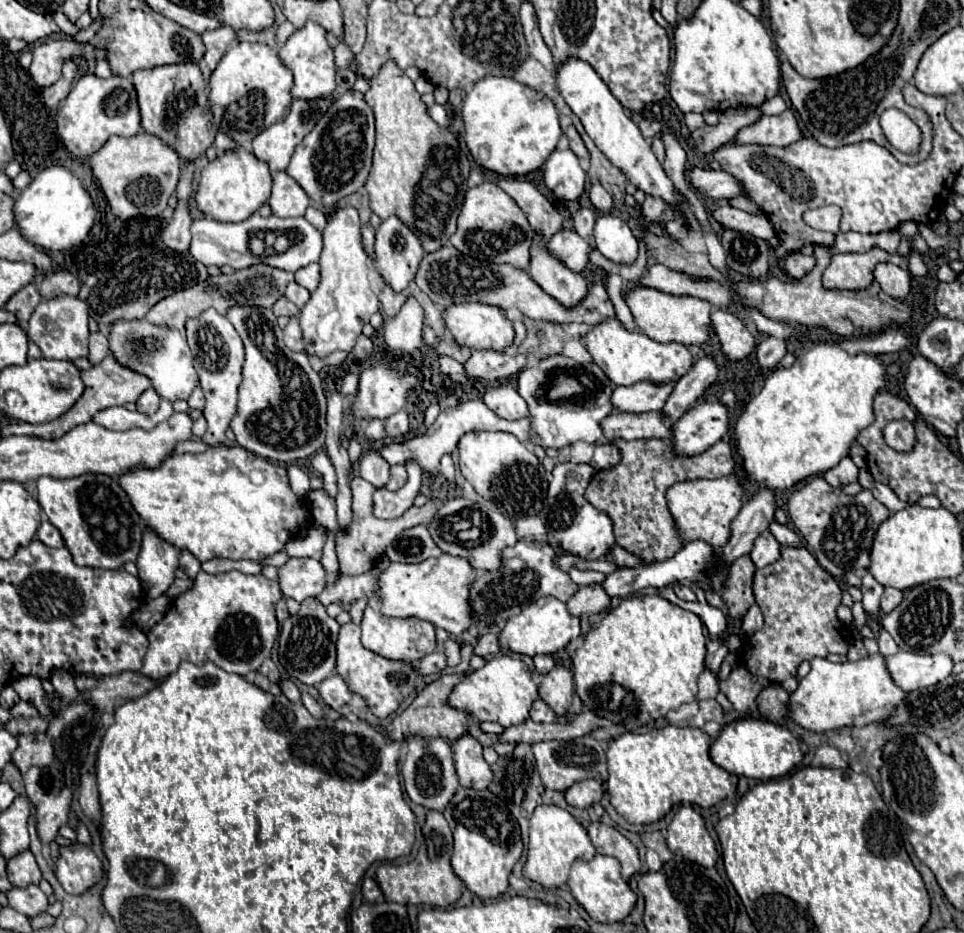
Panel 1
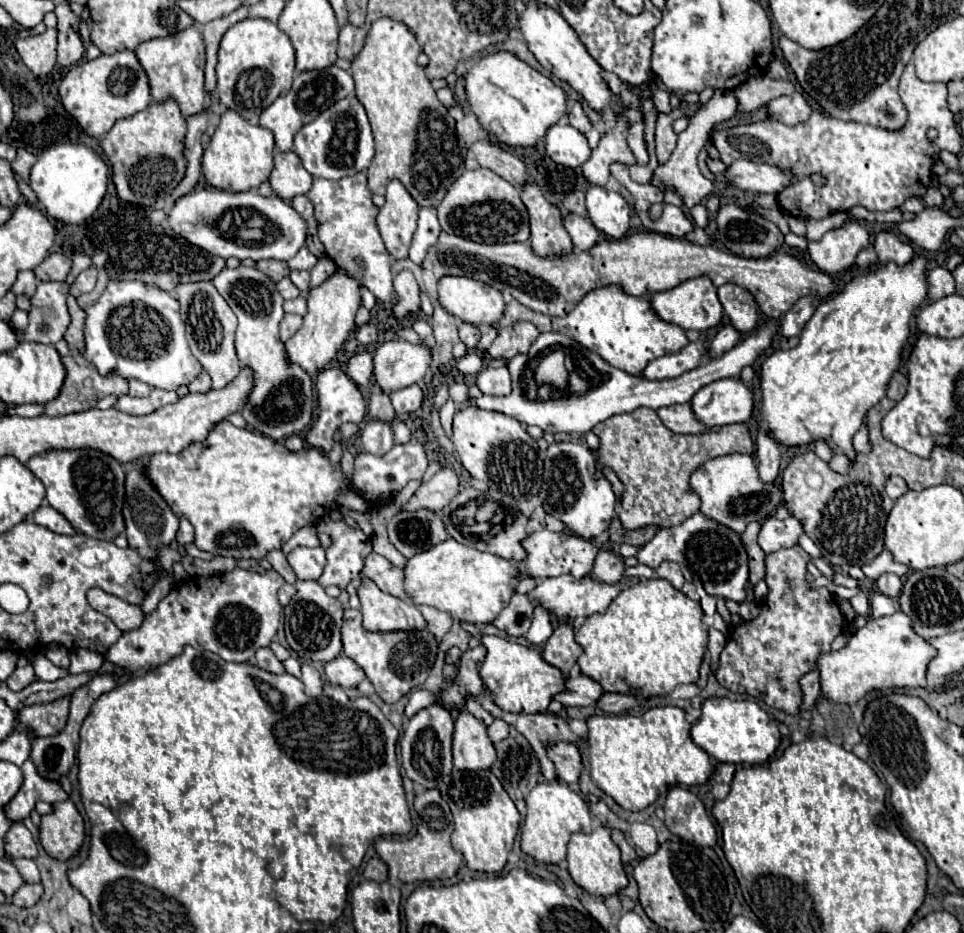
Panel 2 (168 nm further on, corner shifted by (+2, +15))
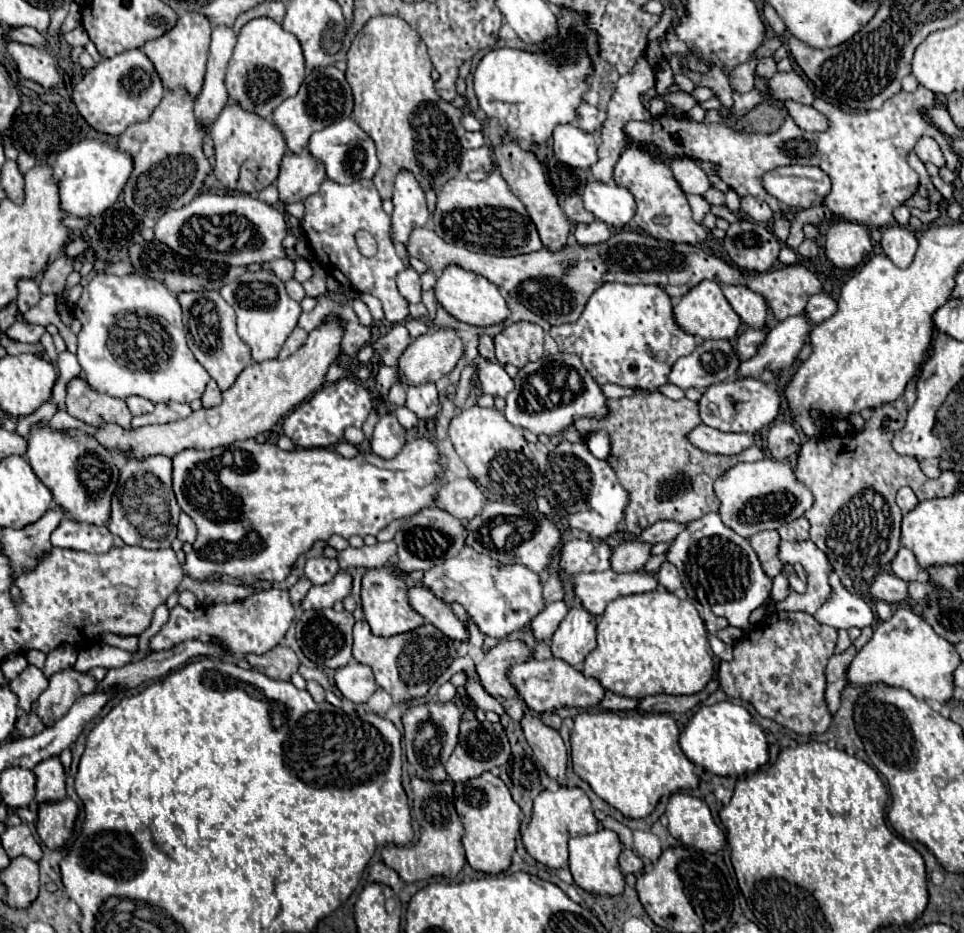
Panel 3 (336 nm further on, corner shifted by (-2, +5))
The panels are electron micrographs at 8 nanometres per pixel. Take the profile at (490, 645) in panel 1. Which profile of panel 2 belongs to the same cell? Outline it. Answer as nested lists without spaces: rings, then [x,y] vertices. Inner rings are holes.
[[[515,594],[507,608],[491,622],[499,630],[507,632],[509,636],[523,636],[527,634],[531,622],[533,622],[533,602],[525,594]]]

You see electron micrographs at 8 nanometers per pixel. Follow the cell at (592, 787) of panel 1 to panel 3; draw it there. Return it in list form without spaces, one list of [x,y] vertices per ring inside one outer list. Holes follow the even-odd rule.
[[[525,712],[521,718],[523,734],[535,752],[537,760],[543,764],[547,774],[559,784],[565,784],[567,770],[567,748],[557,730],[545,726],[537,714]]]

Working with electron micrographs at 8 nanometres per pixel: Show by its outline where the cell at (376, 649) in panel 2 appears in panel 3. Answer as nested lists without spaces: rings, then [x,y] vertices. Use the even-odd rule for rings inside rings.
[[[361,620],[361,622],[355,622],[353,626],[353,638],[355,638],[355,644],[353,644],[355,660],[373,668],[377,684],[383,690],[387,690],[395,702],[407,702],[407,700],[425,696],[433,684],[433,674],[437,680],[447,670],[451,660],[457,656],[453,640],[445,636],[441,630],[437,630],[433,624],[421,624],[411,632],[383,638],[383,636],[375,636],[369,624]]]

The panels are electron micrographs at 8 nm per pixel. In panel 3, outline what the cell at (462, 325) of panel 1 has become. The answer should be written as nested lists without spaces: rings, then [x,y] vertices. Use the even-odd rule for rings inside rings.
[[[447,266],[435,284],[435,296],[439,304],[457,320],[473,324],[473,326],[491,326],[509,318],[509,308],[499,288],[479,274],[471,274],[461,266]]]

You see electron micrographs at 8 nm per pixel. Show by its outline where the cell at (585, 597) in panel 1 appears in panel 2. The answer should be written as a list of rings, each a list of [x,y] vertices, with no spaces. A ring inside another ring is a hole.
[[[601,550],[599,556],[595,558],[595,564],[593,564],[589,576],[595,576],[595,580],[599,580],[603,584],[617,584],[623,578],[623,568],[625,568],[625,564],[613,552]]]

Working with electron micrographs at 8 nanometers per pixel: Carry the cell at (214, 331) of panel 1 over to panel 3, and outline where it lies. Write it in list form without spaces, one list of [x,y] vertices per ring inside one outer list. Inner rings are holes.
[[[199,290],[199,292],[181,292],[177,296],[183,308],[183,328],[187,344],[199,364],[209,372],[221,390],[227,390],[237,380],[239,372],[247,368],[251,360],[251,348],[237,336],[235,328],[235,310],[221,298],[217,290]]]

